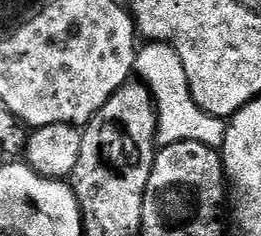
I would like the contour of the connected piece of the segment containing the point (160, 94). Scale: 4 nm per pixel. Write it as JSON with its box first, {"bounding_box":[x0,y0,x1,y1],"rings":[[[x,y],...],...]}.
{"bounding_box":[137,50,224,149],"rings":[[[174,50],[168,53],[168,56],[147,56],[144,60],[142,57],[137,68],[138,75],[143,75],[140,76],[142,83],[150,88],[151,95],[155,98],[155,109],[159,114],[158,143],[176,144],[188,140],[208,144],[209,147],[218,149],[223,142],[224,121],[200,108],[198,99],[193,98],[193,84],[187,78],[179,53]]]}

